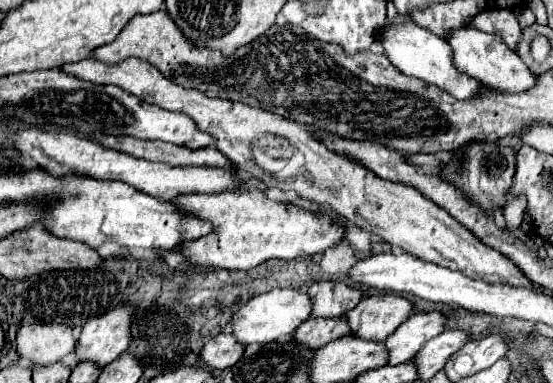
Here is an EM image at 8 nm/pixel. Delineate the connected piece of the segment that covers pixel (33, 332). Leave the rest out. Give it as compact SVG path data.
M29 324L17 332L17 354L33 362L33 366L49 366L59 362L75 348L71 328L61 324Z

